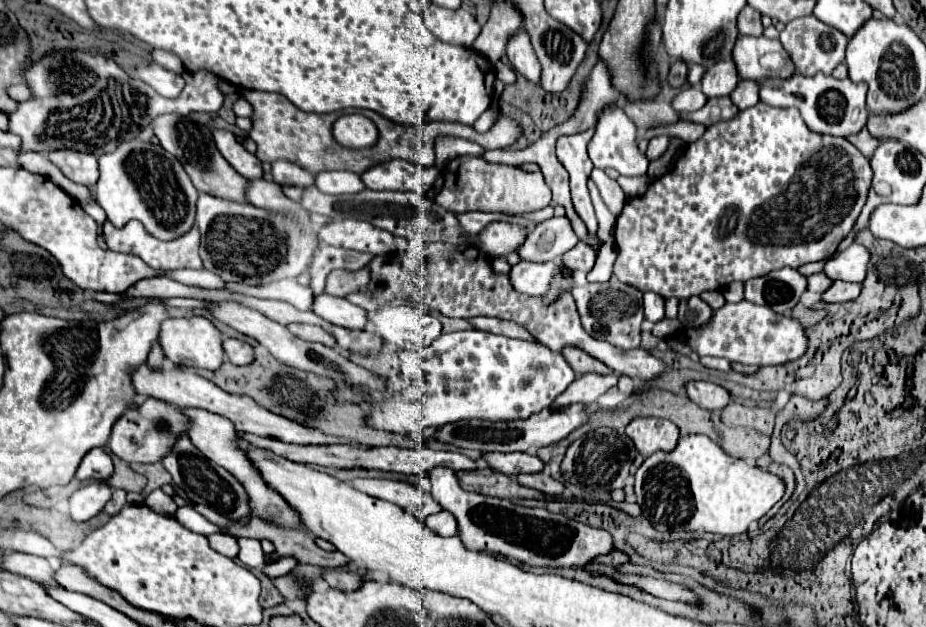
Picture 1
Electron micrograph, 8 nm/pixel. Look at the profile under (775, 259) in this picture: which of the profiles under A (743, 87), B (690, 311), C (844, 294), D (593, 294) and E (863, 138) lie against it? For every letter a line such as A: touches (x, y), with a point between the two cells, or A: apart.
A: touches (749, 107)
B: touches (689, 297)
C: apart
D: touches (629, 285)
E: touches (857, 149)

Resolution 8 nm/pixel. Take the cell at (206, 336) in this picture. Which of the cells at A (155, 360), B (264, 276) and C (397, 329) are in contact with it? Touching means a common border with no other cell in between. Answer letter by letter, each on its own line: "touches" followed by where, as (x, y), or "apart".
A: touches (161, 350)
B: apart
C: apart

